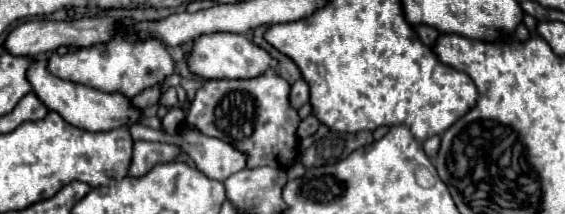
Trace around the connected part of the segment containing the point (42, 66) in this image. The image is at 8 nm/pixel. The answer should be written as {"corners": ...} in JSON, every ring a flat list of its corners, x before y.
{"corners":[[32,60,28,70,26,70,26,78,32,84,32,90,36,92,36,96,48,106,48,110,58,112,66,122,82,128,82,130,90,130,90,132,104,132,104,130,112,130,118,128,126,122,136,122,140,118,140,112,136,108,130,106,130,100,118,92,114,94,106,94,106,92,98,92,94,88,88,88,84,84,76,84,70,80,62,80,54,74,48,72,48,62,46,60]]}

